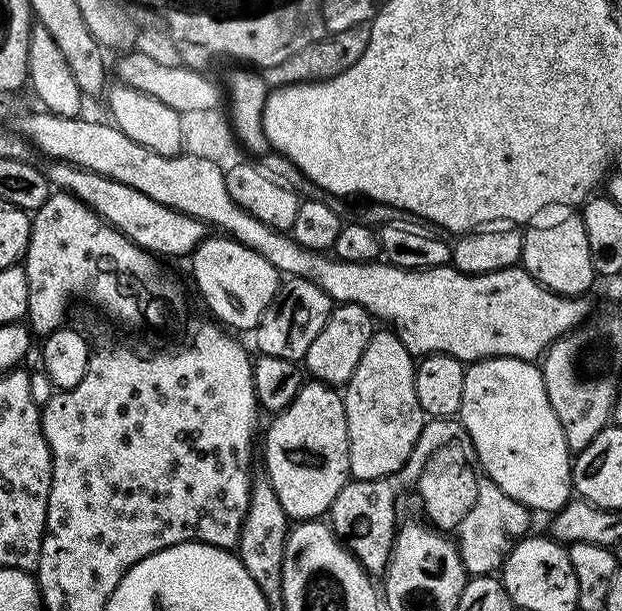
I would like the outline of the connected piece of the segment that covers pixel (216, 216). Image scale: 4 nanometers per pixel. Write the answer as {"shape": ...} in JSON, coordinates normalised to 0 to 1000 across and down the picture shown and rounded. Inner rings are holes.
{"shape":[[[77,183],[64,185],[37,188],[27,200],[26,218],[42,227],[51,244],[55,239],[63,250],[74,252],[74,260],[113,265],[117,272],[145,278],[159,288],[191,295],[191,301],[206,301],[207,306],[230,314],[230,321],[256,327],[256,334],[281,340],[301,354],[314,354],[338,372],[350,370],[357,385],[416,412],[416,419],[423,419],[423,426],[434,429],[453,450],[492,455],[513,465],[513,471],[519,471],[519,478],[526,478],[537,496],[569,494],[585,501],[601,522],[613,525],[614,520],[619,525],[614,529],[629,530],[638,555],[666,583],[688,578],[723,579],[749,596],[775,592],[778,586],[838,586],[842,592],[857,592],[868,588],[895,553],[905,552],[912,542],[939,527],[949,512],[950,502],[941,496],[939,486],[910,488],[905,481],[878,475],[836,434],[781,448],[744,448],[727,434],[701,435],[691,442],[646,442],[643,435],[629,435],[617,426],[550,429],[527,414],[495,409],[463,381],[437,376],[429,367],[423,367],[423,360],[410,360],[404,347],[384,340],[384,334],[371,327],[371,314],[365,314],[362,278],[349,273],[336,259],[322,259],[317,254],[322,250],[293,249],[283,259],[256,255],[256,249],[243,249],[243,242],[217,236],[211,223],[204,223],[174,198],[148,200],[138,190],[109,193]]]}

